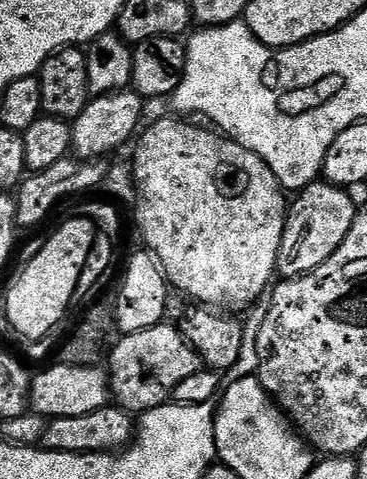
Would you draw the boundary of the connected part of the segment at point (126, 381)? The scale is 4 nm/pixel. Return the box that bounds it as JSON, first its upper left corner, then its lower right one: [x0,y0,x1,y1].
[108,324,199,416]

